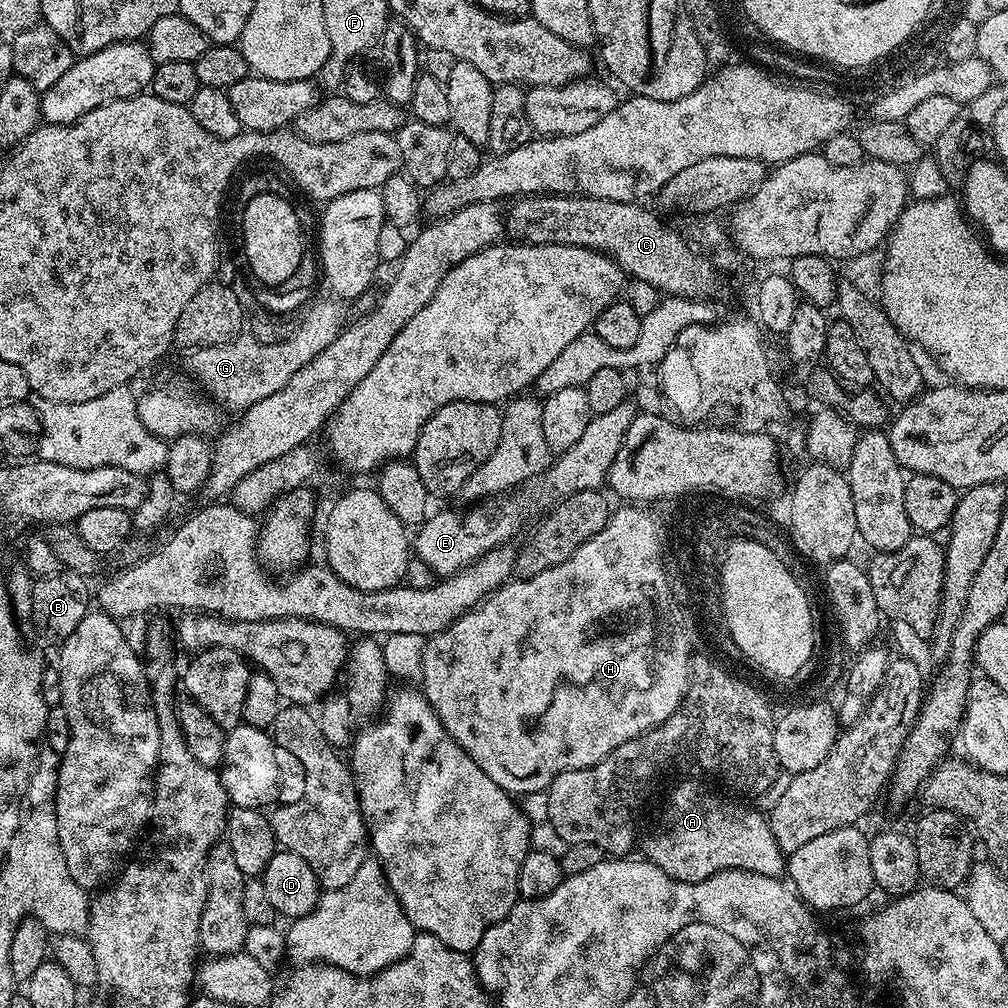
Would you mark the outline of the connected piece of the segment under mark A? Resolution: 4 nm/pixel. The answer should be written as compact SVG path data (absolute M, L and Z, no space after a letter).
M688 784L678 785L668 804L668 821L661 832L654 833L645 842L643 859L658 866L658 870L666 870L670 878L691 884L702 882L722 870L746 870L783 877L786 853L780 849L778 842L774 842L768 816L756 808L747 808L744 805L747 803L724 796L699 792Z

